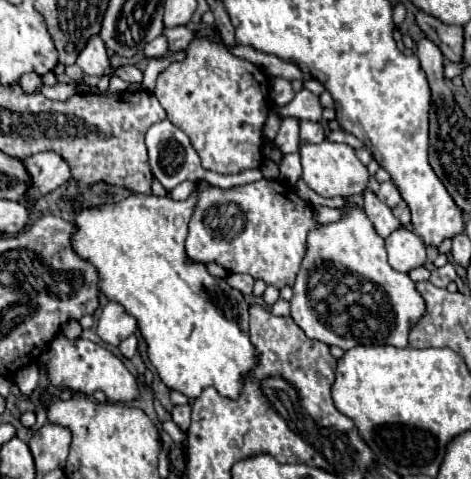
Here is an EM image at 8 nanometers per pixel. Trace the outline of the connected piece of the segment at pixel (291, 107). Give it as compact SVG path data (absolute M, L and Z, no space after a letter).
M301 89L293 99L291 103L287 103L285 107L277 105L275 107L275 113L281 117L281 119L287 119L287 117L295 117L299 121L303 119L309 119L309 121L321 121L321 111L323 107L319 105L319 97L317 97L317 105L315 105L315 95L307 89Z

